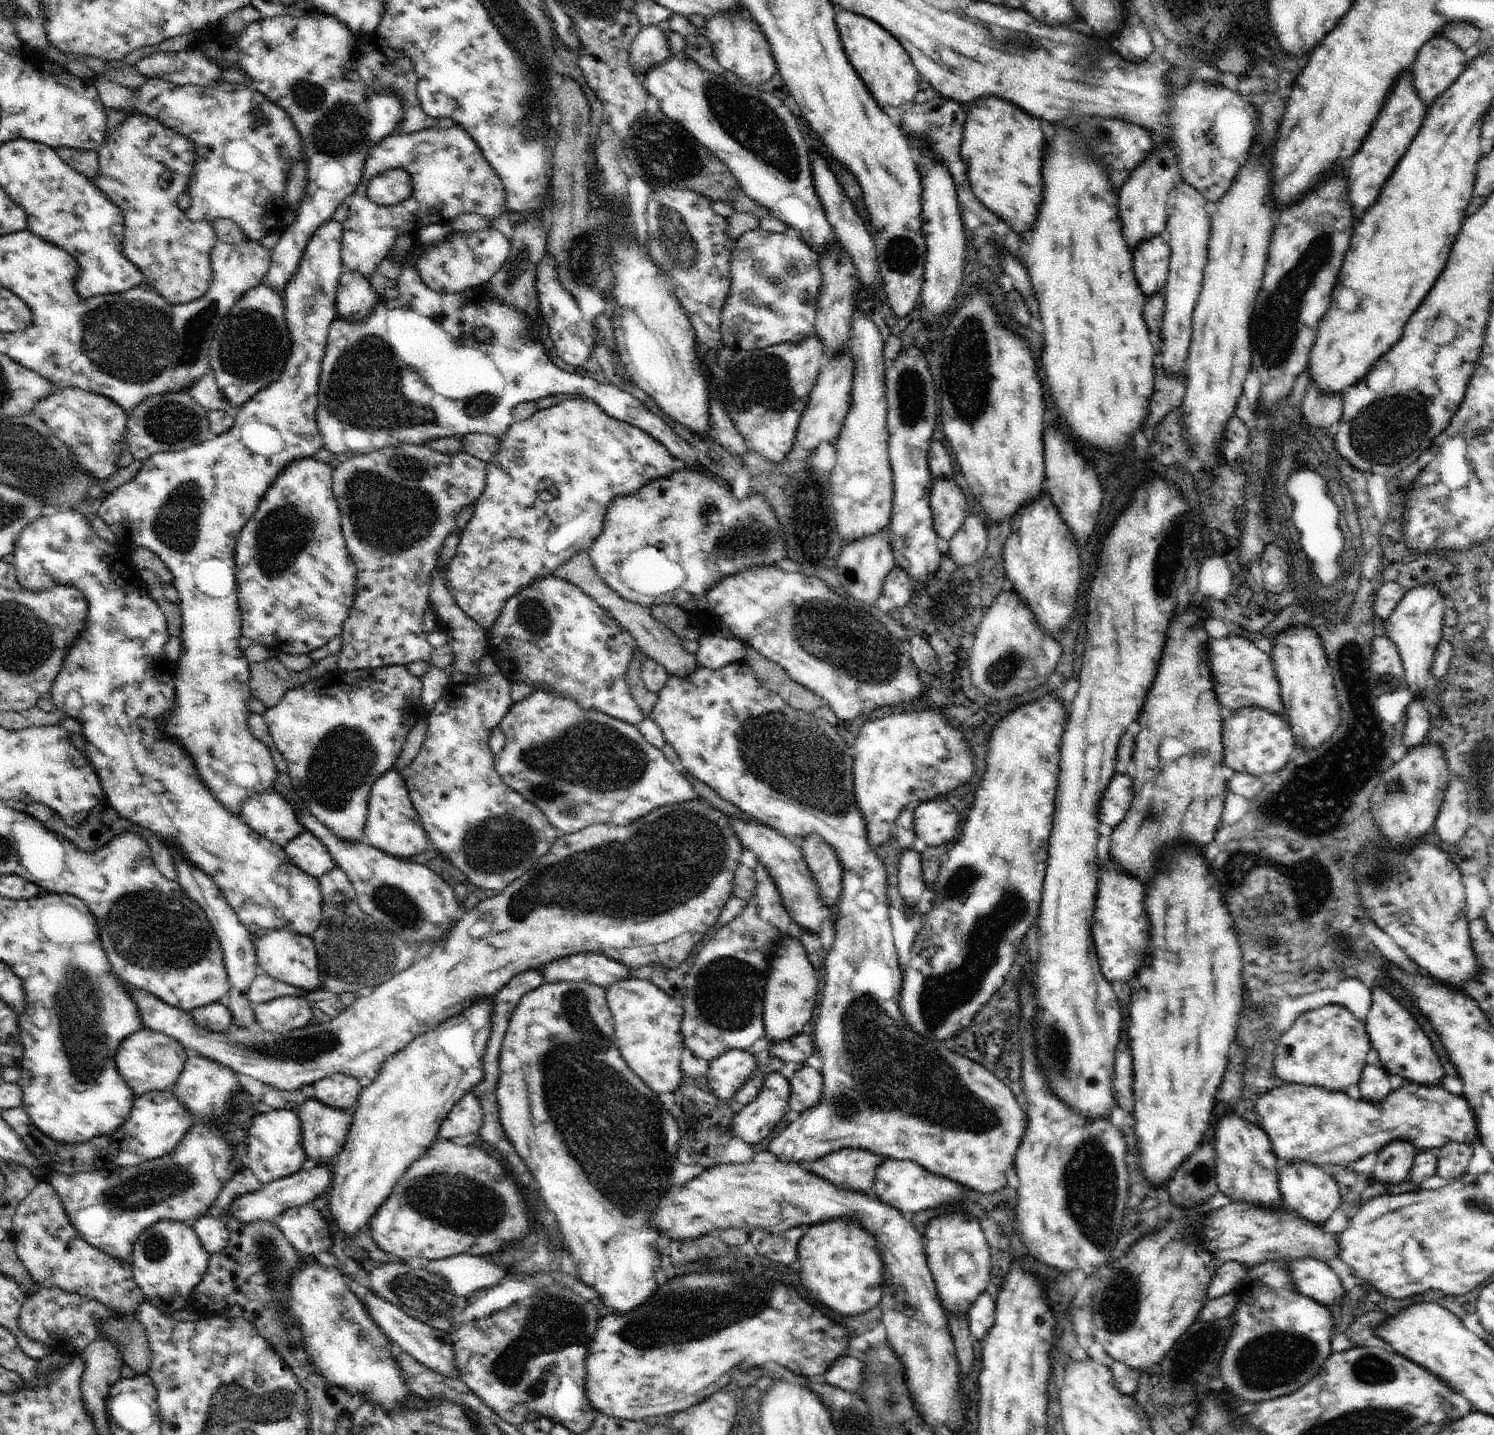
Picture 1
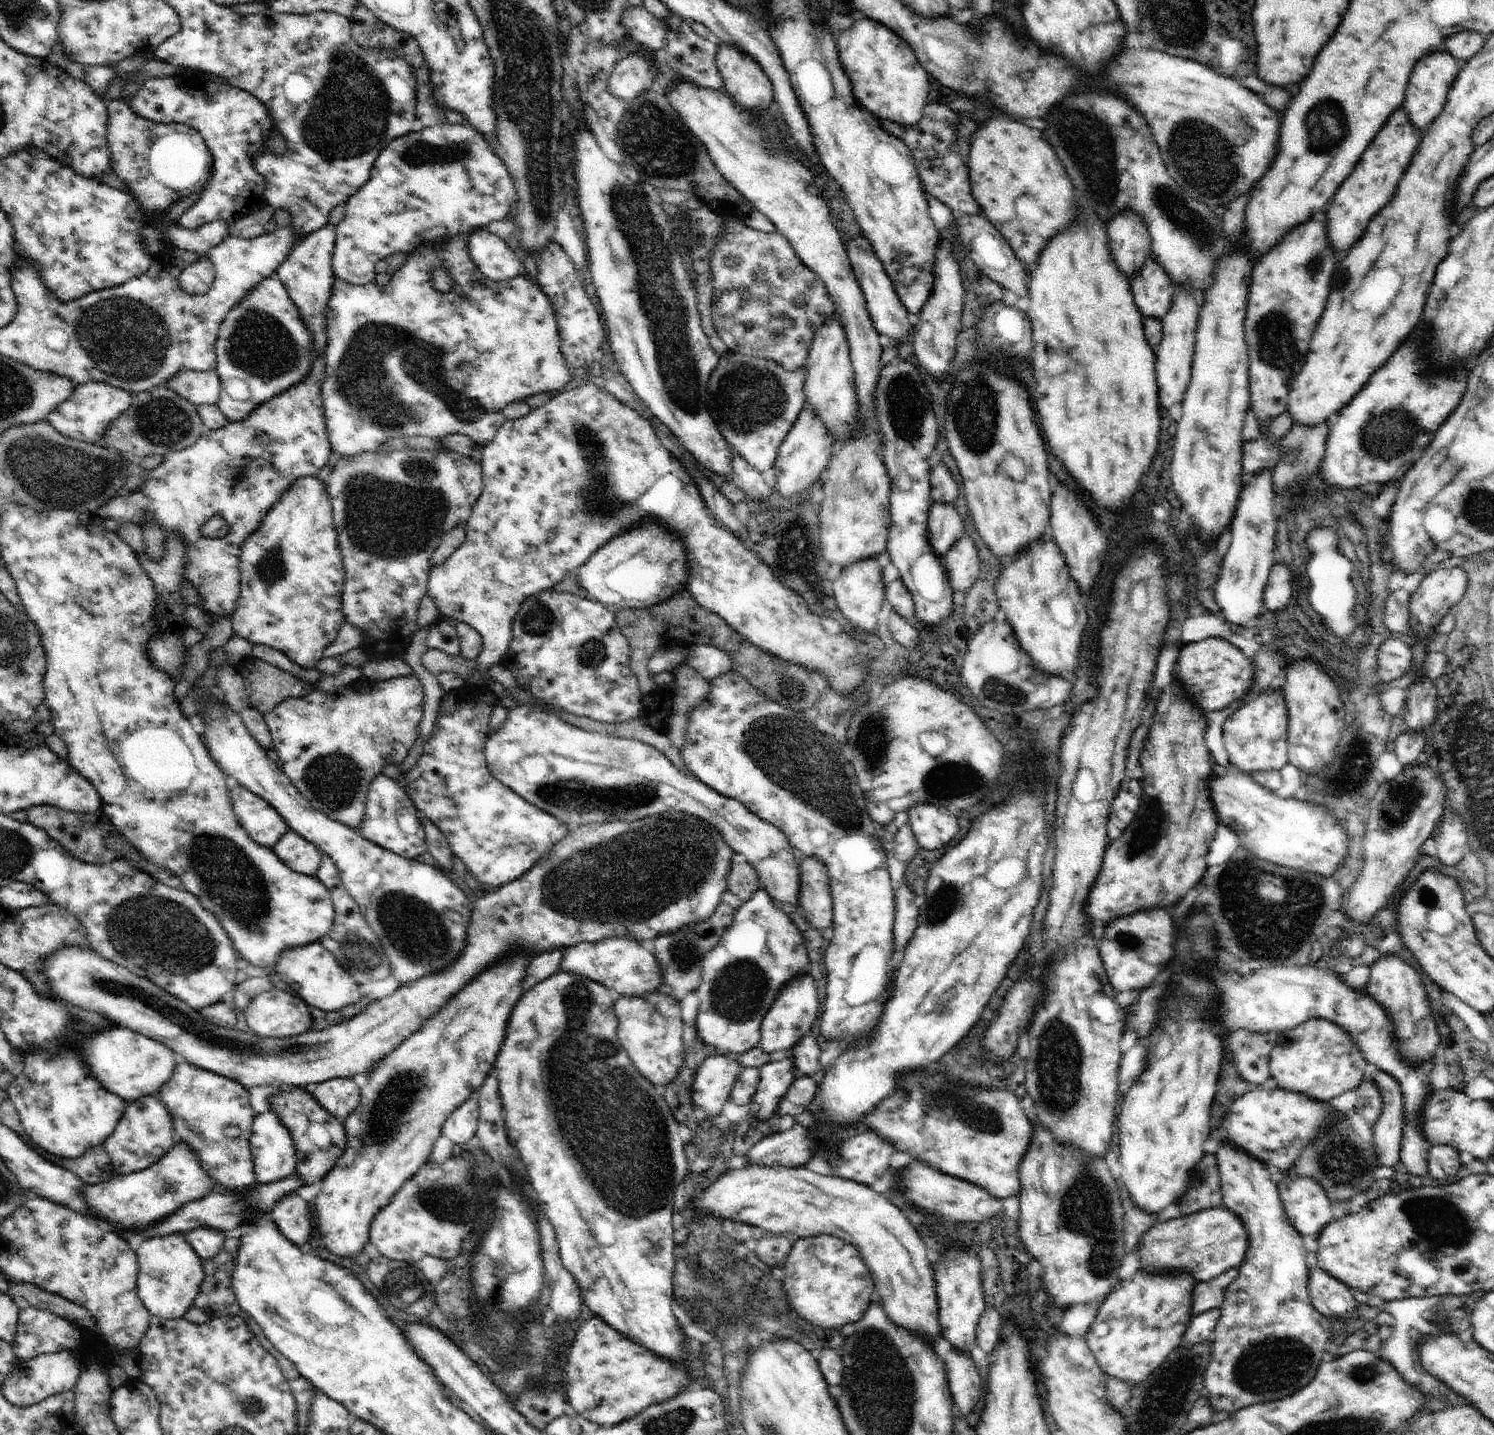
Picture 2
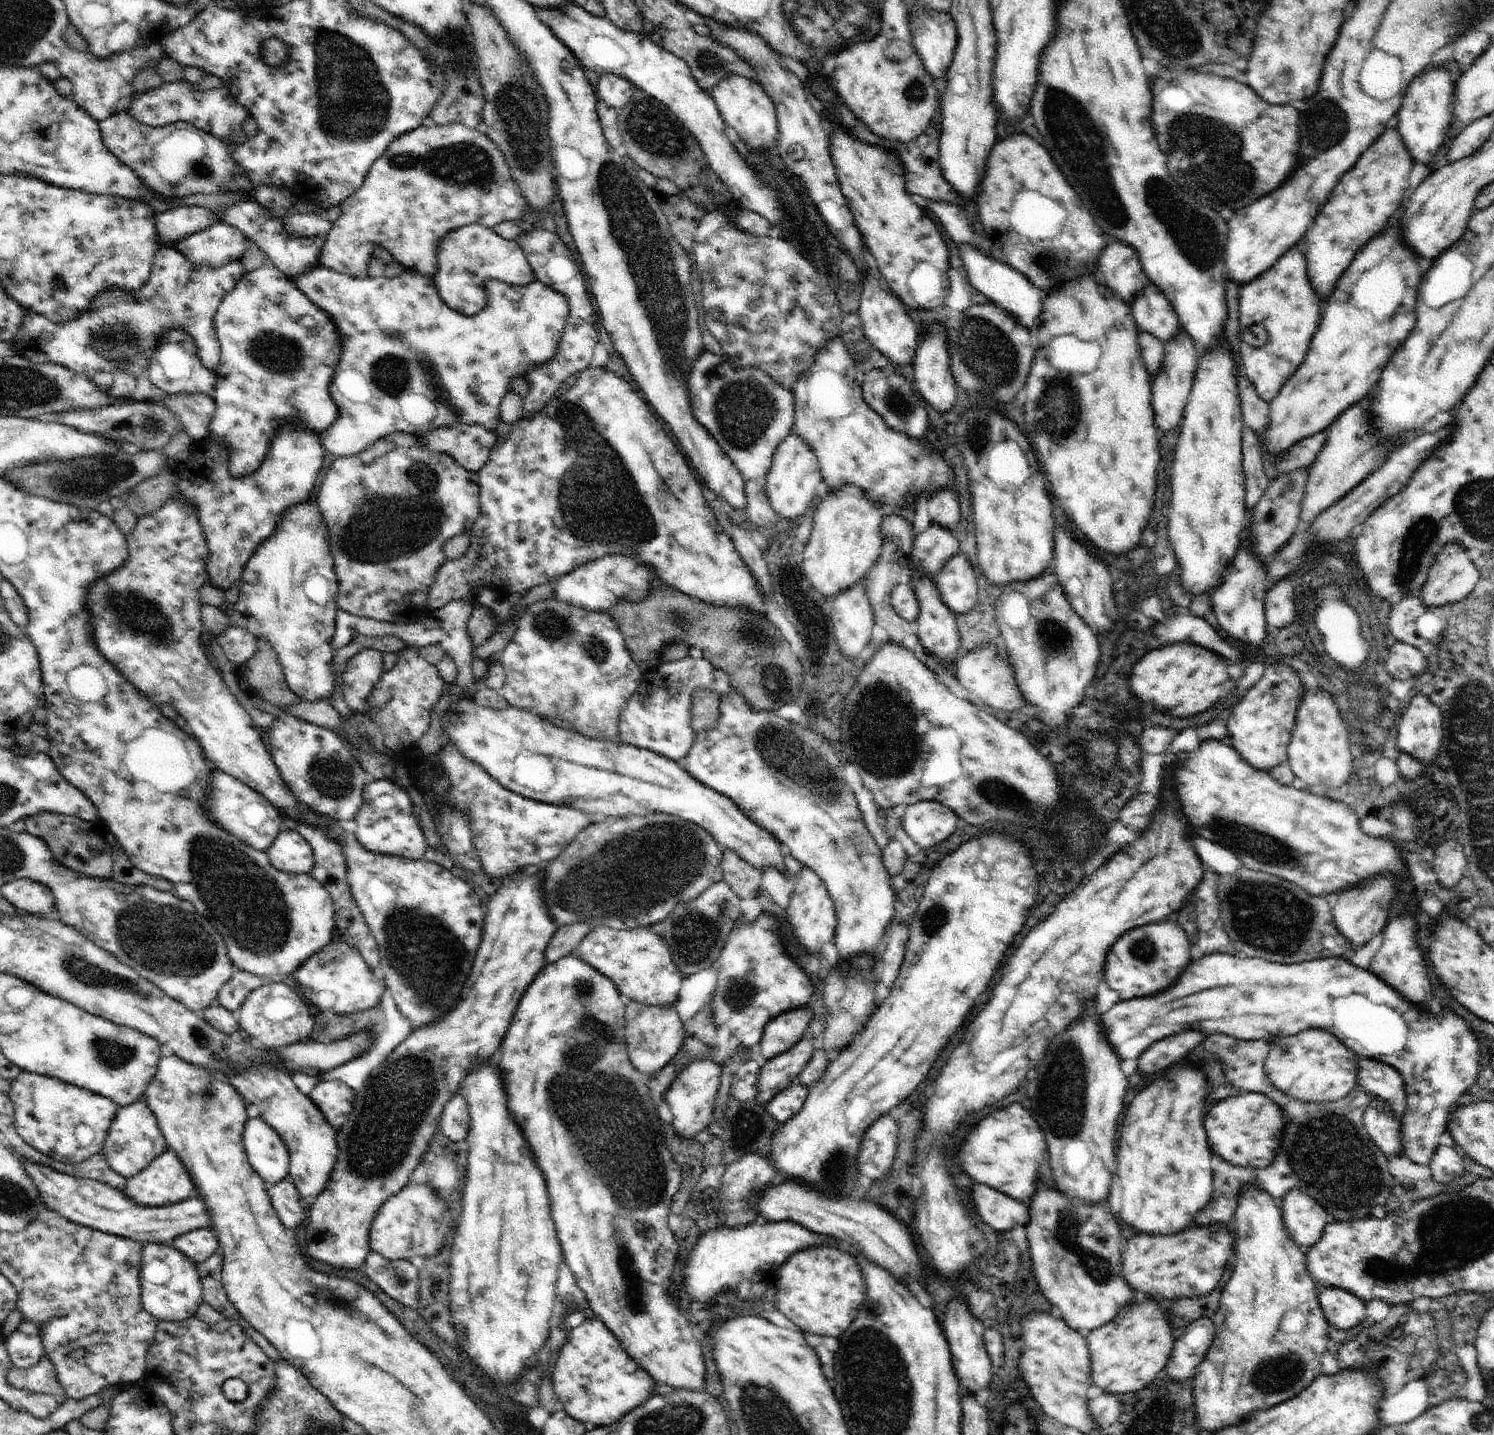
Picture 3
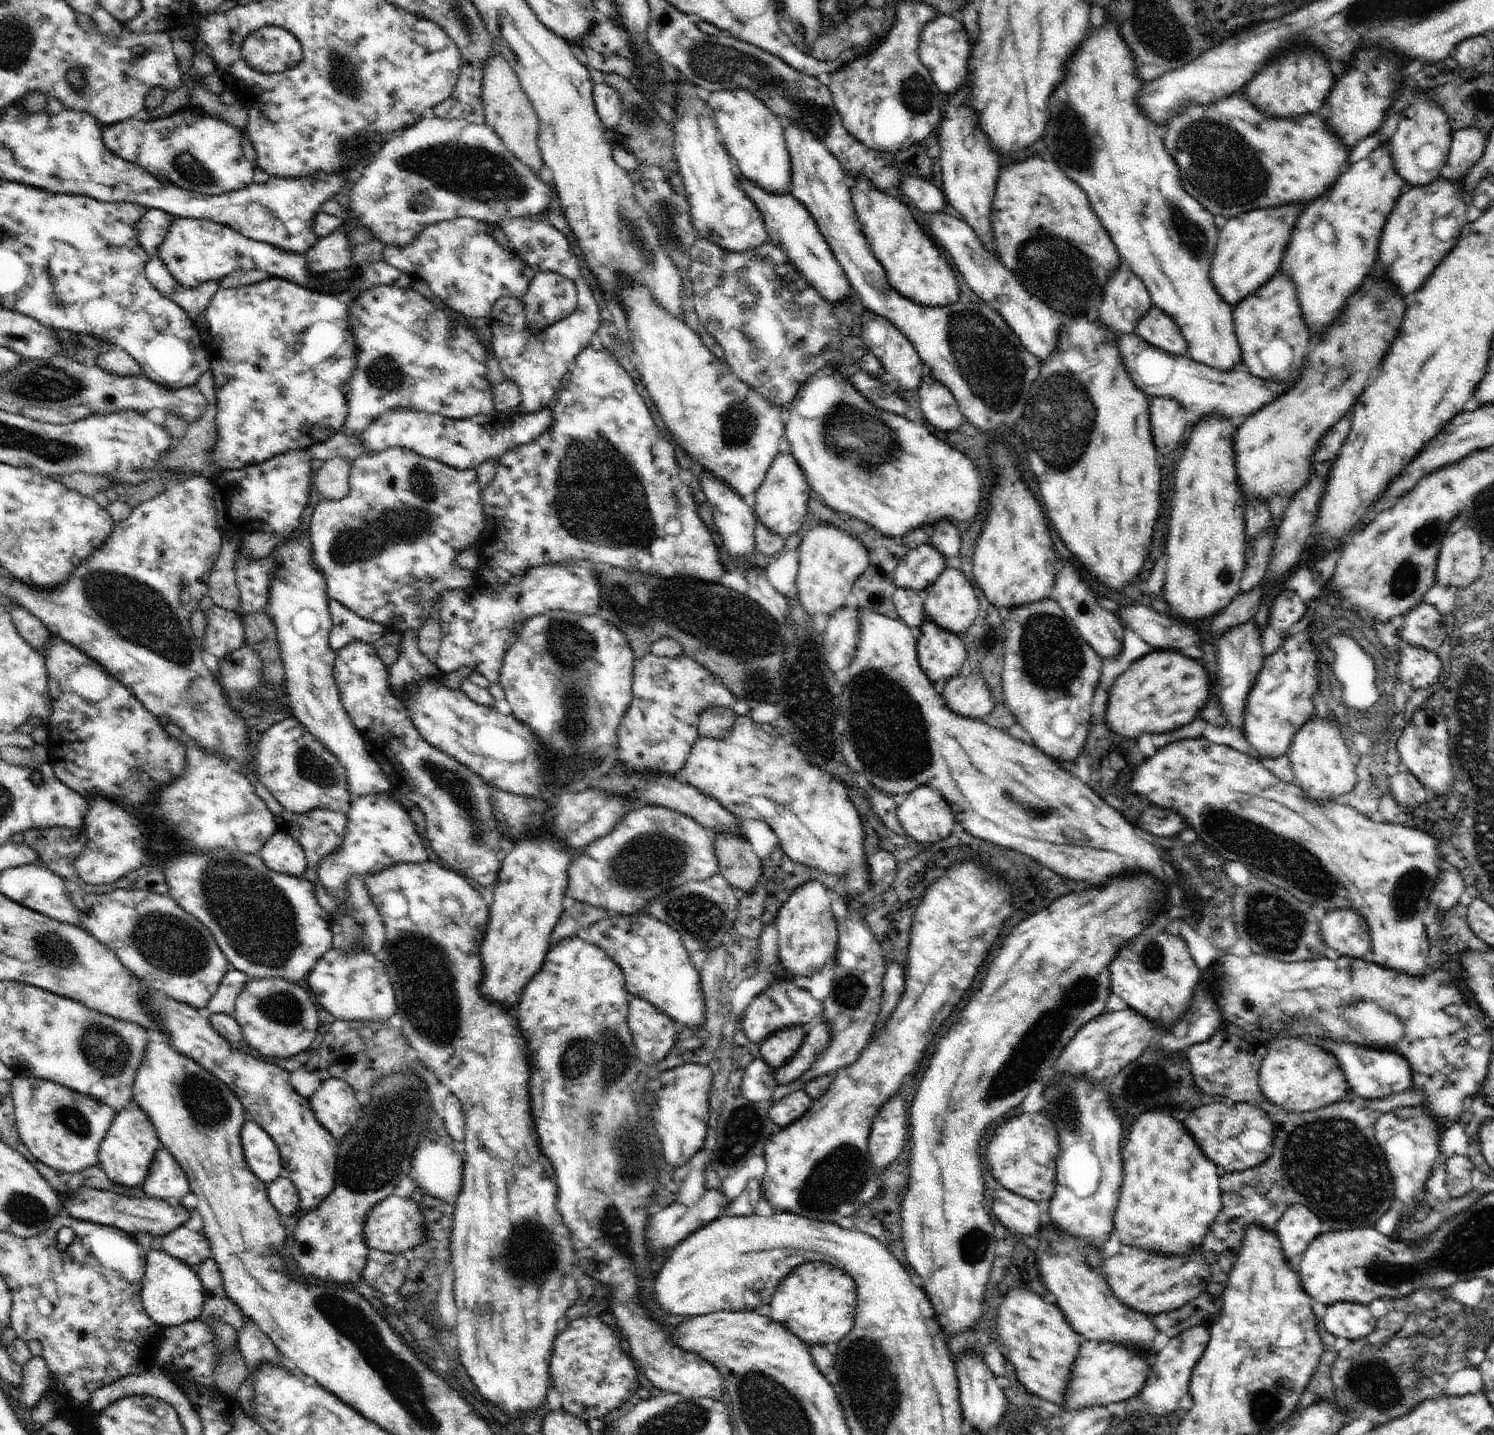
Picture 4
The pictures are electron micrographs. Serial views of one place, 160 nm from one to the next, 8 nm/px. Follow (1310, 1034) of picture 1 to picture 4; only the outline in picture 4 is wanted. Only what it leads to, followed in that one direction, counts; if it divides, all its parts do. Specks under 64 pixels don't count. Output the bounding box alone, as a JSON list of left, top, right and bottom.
[1259,1036,1351,1113]

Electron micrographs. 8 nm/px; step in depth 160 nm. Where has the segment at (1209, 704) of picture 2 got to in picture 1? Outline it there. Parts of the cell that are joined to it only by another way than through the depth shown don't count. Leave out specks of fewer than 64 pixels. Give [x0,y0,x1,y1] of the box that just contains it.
[1210,636,1286,717]

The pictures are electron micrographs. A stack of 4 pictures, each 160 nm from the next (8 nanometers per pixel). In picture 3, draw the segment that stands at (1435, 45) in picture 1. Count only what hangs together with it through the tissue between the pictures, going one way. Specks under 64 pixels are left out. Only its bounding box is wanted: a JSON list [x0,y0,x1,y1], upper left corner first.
[1398,68,1454,164]

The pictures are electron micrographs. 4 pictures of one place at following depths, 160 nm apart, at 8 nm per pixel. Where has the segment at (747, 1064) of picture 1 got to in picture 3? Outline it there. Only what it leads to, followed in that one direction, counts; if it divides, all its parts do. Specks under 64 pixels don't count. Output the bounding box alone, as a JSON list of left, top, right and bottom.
[665,1058,722,1138]

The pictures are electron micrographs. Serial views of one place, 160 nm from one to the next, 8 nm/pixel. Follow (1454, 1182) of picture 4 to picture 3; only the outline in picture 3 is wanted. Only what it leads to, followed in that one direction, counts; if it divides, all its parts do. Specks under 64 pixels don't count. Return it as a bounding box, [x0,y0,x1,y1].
[1429,1145,1465,1186]

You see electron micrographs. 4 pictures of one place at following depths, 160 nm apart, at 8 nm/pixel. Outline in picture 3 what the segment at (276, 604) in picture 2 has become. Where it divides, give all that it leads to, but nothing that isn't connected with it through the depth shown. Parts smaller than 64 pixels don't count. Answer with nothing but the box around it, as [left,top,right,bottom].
[230,498,338,701]

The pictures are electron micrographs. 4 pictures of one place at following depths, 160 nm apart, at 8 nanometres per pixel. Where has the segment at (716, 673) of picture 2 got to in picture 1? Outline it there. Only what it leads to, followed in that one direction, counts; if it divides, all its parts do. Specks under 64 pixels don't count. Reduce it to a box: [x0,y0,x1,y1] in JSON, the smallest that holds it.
[695,633,746,670]

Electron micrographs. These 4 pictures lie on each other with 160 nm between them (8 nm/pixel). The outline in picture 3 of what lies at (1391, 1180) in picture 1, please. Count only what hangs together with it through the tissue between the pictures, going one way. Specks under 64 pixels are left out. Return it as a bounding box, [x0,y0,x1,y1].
[1357,1059,1406,1121]

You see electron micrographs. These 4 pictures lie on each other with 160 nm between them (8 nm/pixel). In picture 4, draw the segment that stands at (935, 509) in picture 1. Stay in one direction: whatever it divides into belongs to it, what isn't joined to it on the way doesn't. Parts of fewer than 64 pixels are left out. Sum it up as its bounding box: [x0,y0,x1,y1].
[894,543,946,592]

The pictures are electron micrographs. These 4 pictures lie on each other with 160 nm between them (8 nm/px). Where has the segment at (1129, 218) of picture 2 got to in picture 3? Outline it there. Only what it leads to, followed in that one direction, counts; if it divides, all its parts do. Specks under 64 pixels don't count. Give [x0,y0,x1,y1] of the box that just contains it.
[1100,236,1148,304]

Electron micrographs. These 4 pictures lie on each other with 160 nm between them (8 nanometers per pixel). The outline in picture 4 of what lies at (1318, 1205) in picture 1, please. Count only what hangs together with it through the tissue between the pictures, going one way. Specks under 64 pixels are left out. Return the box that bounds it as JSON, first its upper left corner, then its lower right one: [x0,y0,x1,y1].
[1275,1204,1323,1260]

